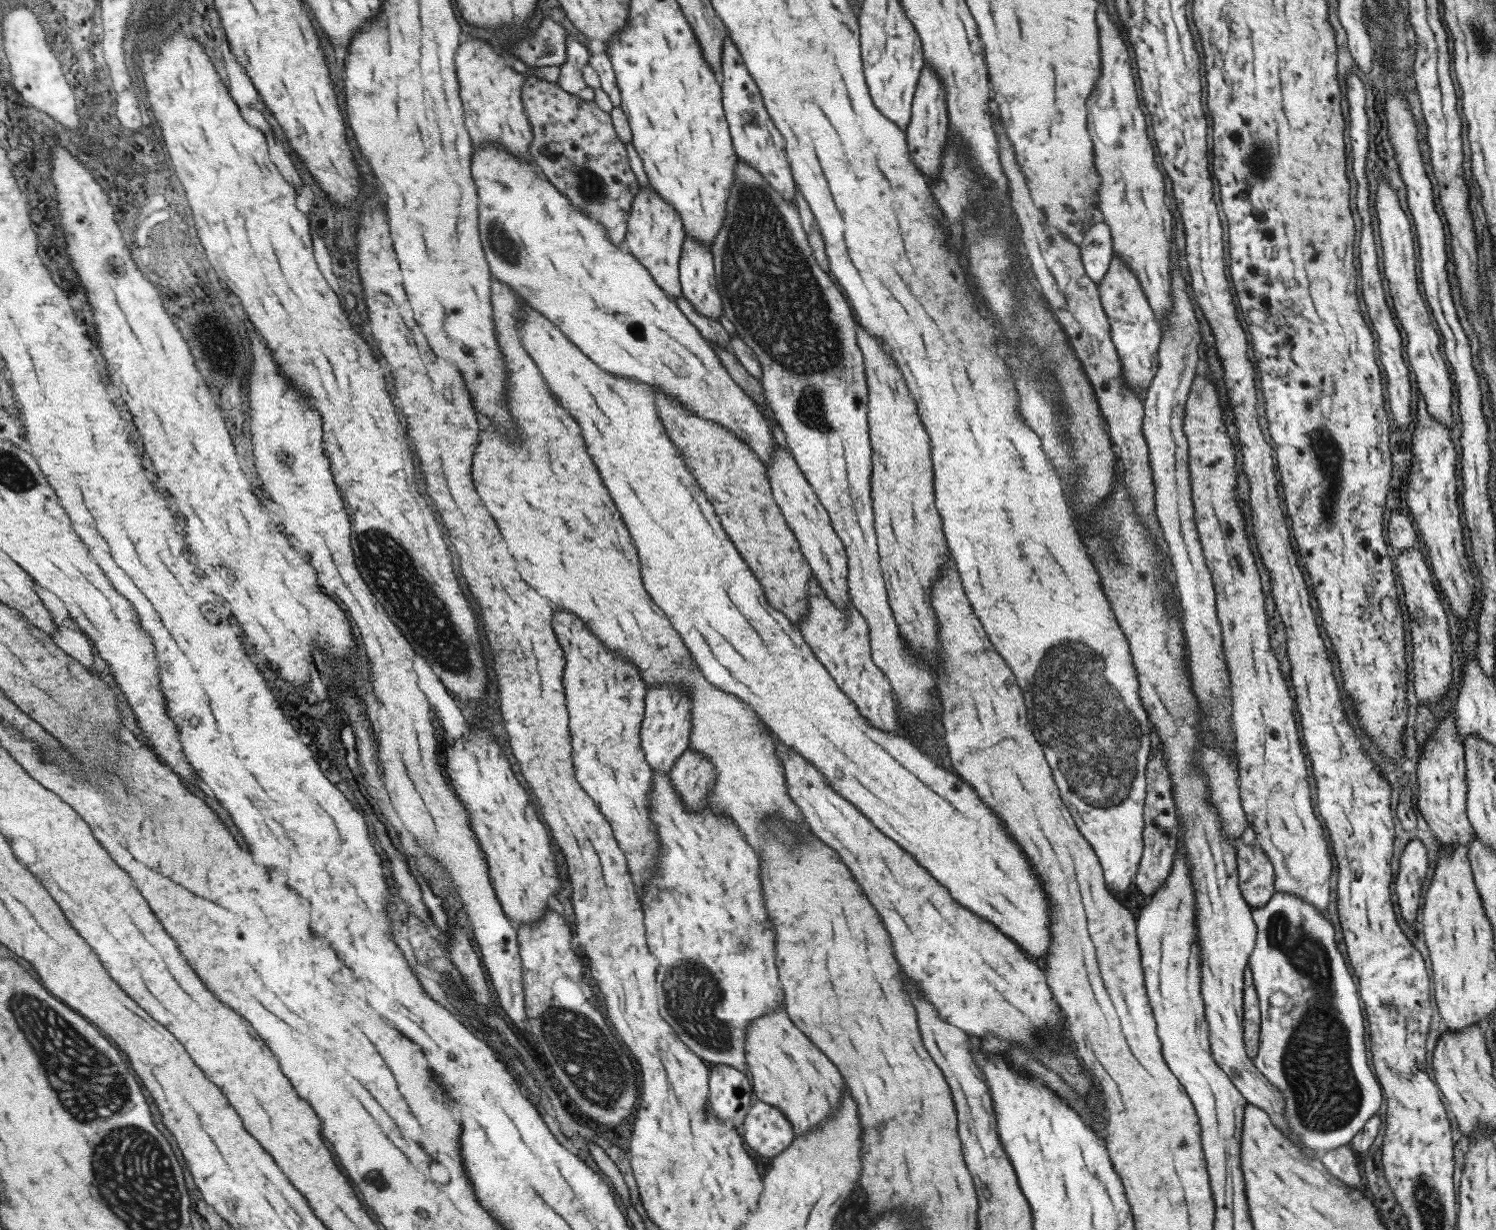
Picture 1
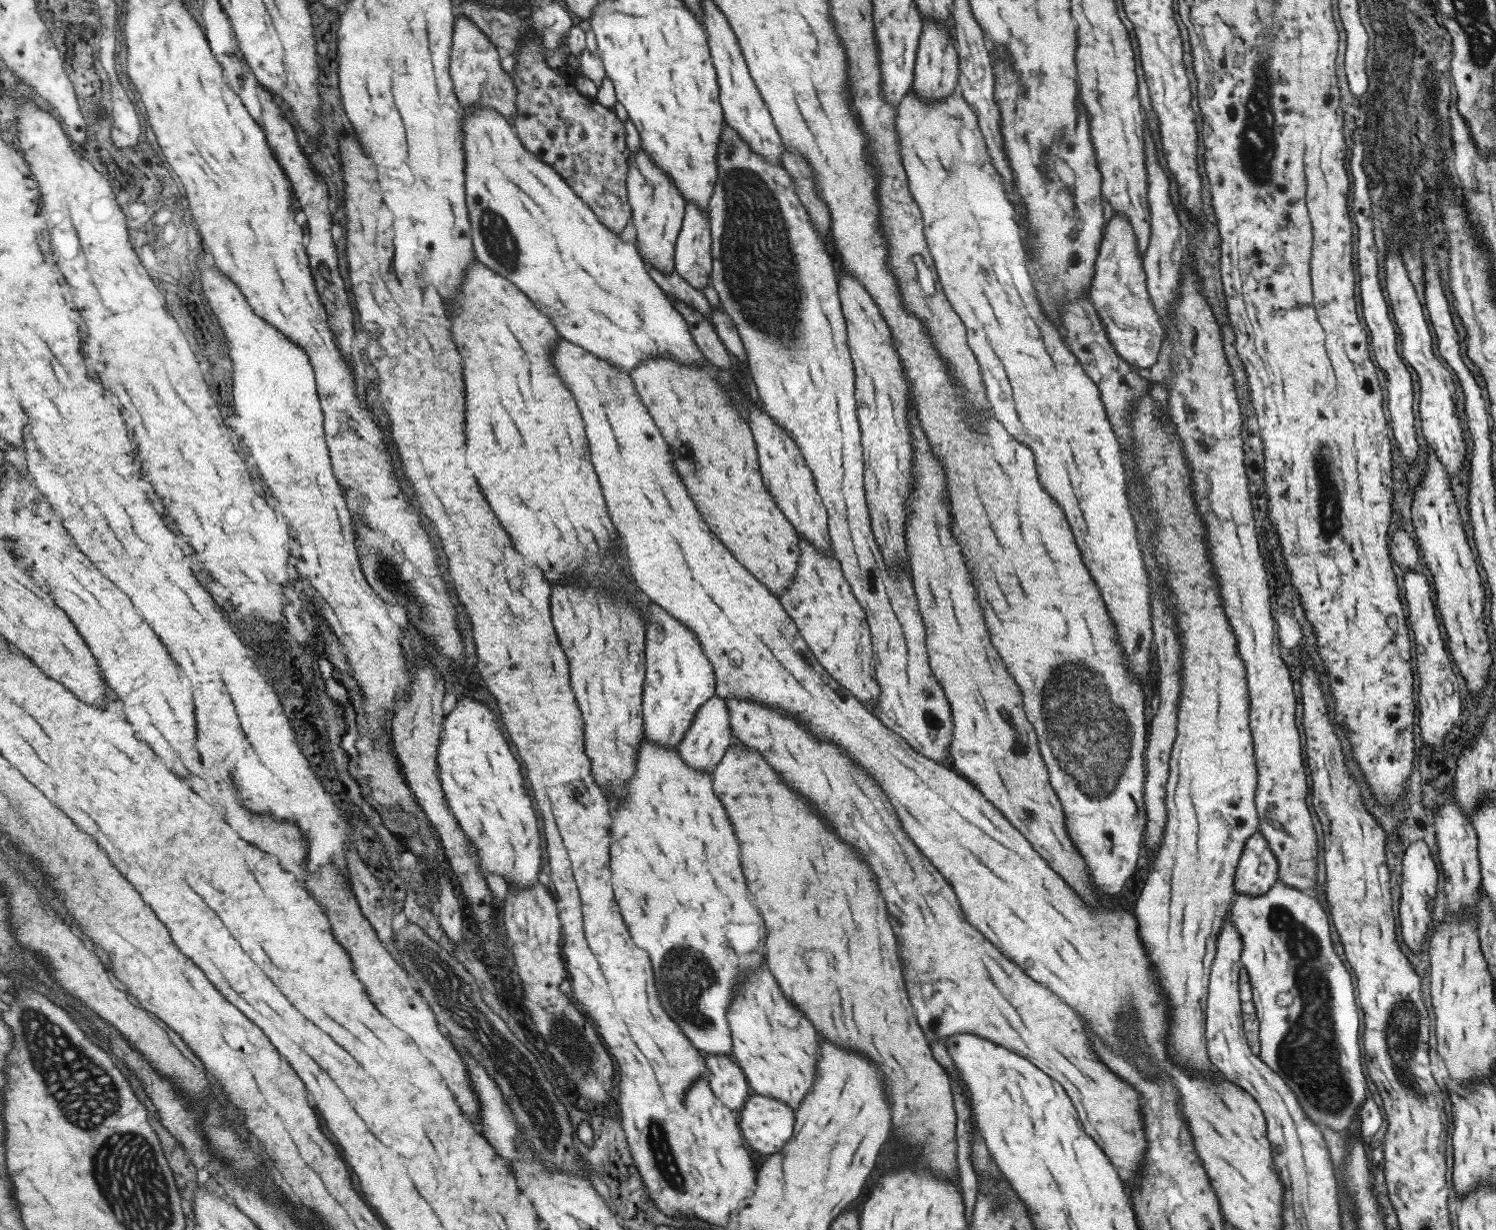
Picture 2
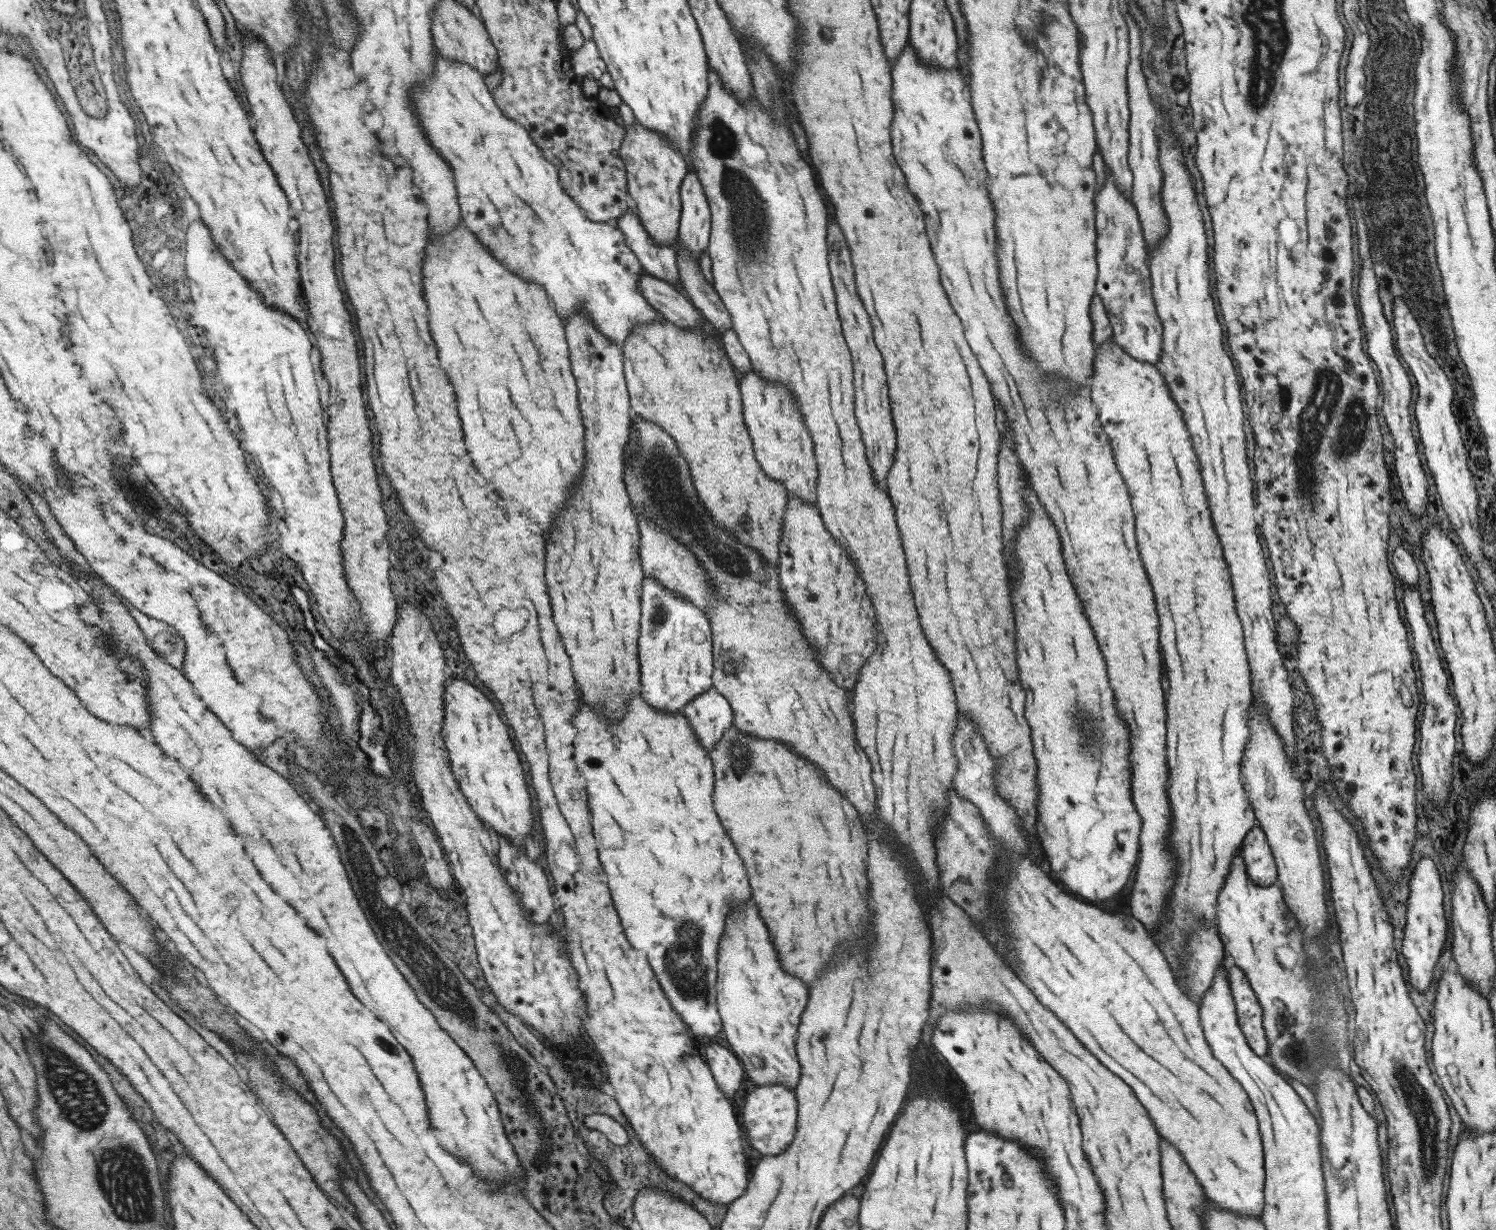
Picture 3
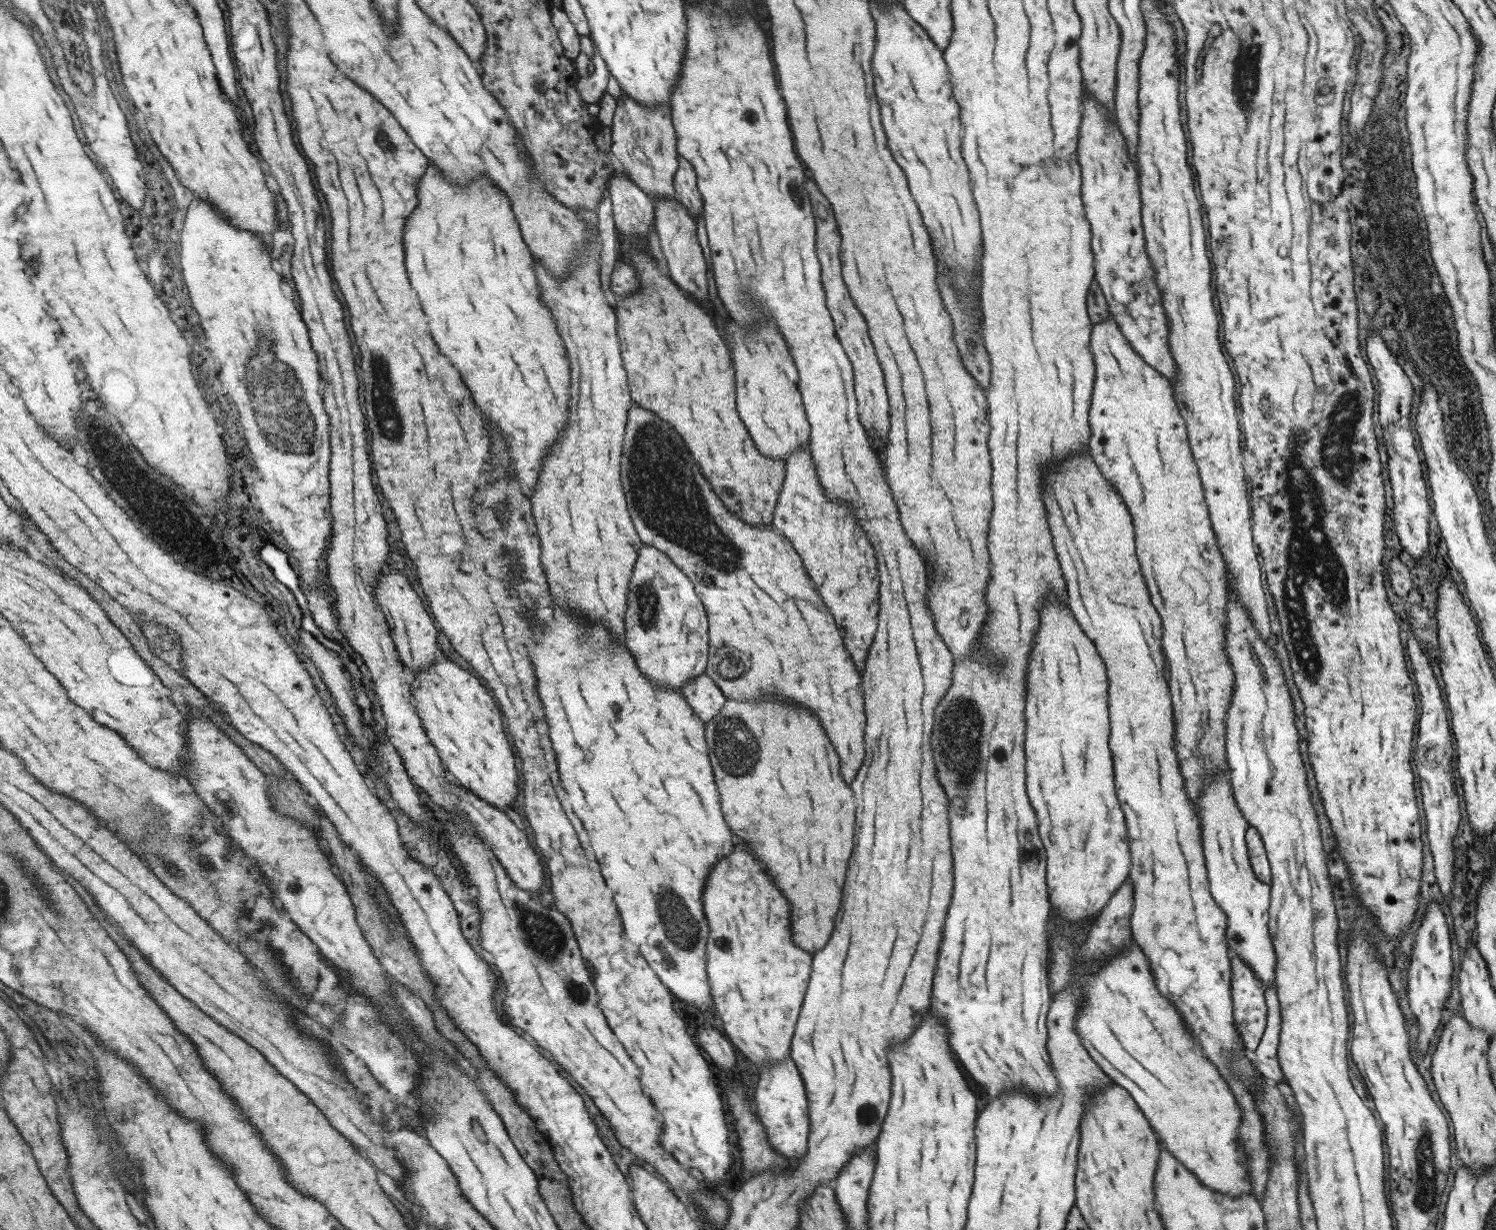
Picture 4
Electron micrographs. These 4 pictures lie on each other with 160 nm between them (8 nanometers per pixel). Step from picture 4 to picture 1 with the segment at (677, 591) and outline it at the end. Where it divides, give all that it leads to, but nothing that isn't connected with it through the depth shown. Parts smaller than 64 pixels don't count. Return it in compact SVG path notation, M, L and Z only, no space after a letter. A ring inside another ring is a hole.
M651 686L645 694L645 716L641 722L641 750L649 758L648 765L653 771L665 772L673 766L680 754L688 748L690 733L690 698L677 686Z

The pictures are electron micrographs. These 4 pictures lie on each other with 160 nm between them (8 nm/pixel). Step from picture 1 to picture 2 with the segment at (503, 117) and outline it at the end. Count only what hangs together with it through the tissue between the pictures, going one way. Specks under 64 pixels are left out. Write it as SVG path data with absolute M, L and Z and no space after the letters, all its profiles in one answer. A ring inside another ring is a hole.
M457 17L451 53L452 79L462 106L465 109L472 109L479 105L487 105L489 108L498 110L514 124L519 110L517 108L517 86L513 73L503 70L499 50L470 17Z

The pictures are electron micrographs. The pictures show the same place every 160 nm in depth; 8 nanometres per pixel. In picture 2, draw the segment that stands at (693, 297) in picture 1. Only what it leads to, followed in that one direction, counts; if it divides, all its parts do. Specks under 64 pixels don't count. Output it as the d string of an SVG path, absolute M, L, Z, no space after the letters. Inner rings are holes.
M686 202L682 223L676 236L674 247L674 271L685 279L693 288L700 290L710 284L710 272L712 269L710 257L710 228L708 214L699 210L697 206Z

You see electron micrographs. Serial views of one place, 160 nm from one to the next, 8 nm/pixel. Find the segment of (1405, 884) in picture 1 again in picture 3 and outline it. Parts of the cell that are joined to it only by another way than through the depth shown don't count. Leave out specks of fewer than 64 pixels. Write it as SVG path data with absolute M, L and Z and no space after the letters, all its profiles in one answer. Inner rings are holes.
M1423 855L1417 861L1411 875L1409 888L1401 954L1405 960L1405 966L1407 966L1407 983L1409 986L1417 992L1427 992L1429 982L1433 978L1433 966L1435 966L1439 954L1441 954L1446 935L1445 914L1441 907L1443 890L1439 882L1439 872L1435 864L1426 855Z

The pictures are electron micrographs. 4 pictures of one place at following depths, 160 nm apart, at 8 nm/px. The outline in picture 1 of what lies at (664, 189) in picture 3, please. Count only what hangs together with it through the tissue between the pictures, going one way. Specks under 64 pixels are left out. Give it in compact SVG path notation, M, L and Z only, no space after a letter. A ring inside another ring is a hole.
M650 186L641 188L639 194L633 195L629 220L627 220L627 234L621 245L648 269L653 282L656 282L656 285L674 300L682 294L678 279L678 260L685 234L681 219L673 210L673 206L667 203Z

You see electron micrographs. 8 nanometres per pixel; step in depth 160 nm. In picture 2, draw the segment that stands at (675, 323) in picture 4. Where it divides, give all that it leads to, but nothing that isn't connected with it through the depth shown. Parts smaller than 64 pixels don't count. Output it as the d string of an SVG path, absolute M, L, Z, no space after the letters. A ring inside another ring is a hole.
M669 357L648 358L627 373L631 375L637 393L641 392L640 402L649 408L649 414L653 414L652 421L668 444L676 473L704 523L711 526L709 530L715 534L715 538L725 542L723 546L733 554L733 558L741 562L741 566L747 568L755 578L759 578L759 582L767 586L769 592L781 594L796 571L799 556L798 535L763 486L750 428L736 406L731 404L725 390L729 376L725 376L719 367L709 361L702 365L682 365Z

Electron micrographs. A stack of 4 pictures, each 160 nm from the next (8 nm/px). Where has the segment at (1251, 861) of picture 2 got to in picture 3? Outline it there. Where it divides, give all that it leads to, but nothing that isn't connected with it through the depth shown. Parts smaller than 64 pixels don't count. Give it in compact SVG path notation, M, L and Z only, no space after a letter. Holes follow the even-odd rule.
M1257 822L1245 834L1239 850L1245 872L1257 886L1268 887L1277 883L1274 858Z

